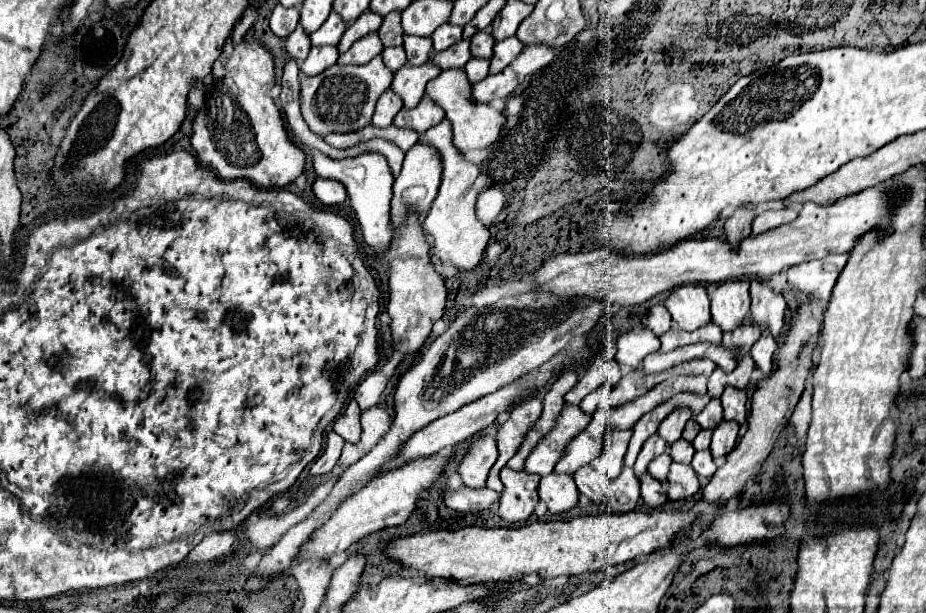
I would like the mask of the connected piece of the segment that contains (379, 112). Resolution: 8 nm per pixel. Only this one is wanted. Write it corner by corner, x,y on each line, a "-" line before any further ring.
386,90
376,104
376,112
372,118
372,124
376,128
386,128
392,124
394,116
402,110
402,98
398,94
394,94
392,90

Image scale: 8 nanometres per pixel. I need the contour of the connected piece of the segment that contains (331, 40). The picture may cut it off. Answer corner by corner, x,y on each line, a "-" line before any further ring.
332,12
328,16
328,20
314,34
310,34
312,46
336,46
342,38
344,30
346,30
344,20
336,12

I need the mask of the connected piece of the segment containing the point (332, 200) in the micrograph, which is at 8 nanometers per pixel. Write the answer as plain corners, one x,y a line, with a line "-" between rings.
316,178
316,182
314,182
314,194
326,206
330,206
330,204
342,204
346,200
346,196
348,196
346,188
338,180
330,180
330,178

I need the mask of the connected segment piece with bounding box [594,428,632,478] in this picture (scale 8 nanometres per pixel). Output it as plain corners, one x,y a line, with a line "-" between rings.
608,428
604,452
594,460
594,466
598,472
606,474
608,478
618,476
618,472
624,466
624,454
626,454
630,436
632,436
632,430
610,430

